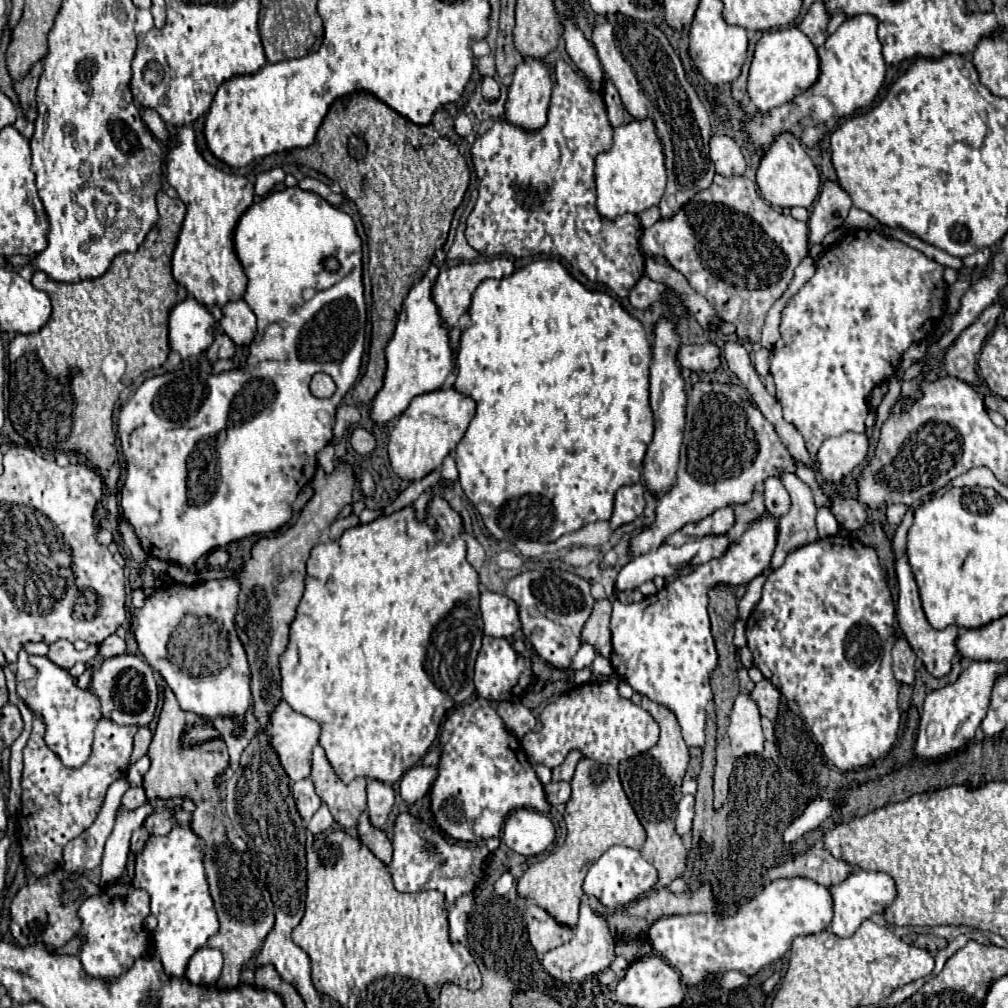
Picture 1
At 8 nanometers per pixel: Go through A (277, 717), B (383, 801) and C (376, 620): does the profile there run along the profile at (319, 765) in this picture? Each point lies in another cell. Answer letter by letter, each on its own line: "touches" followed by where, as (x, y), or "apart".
A: touches (311, 760)
B: touches (366, 795)
C: touches (335, 771)

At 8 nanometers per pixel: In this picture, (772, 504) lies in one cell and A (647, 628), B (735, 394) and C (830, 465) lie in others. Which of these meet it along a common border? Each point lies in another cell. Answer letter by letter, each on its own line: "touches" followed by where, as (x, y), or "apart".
A: touches (772, 515)
B: touches (771, 477)
C: apart

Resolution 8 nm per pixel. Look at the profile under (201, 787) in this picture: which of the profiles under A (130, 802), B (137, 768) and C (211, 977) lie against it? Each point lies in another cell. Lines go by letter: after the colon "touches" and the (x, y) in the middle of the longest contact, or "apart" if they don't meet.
A: touches (144, 791)
B: touches (147, 769)
C: touches (222, 962)

